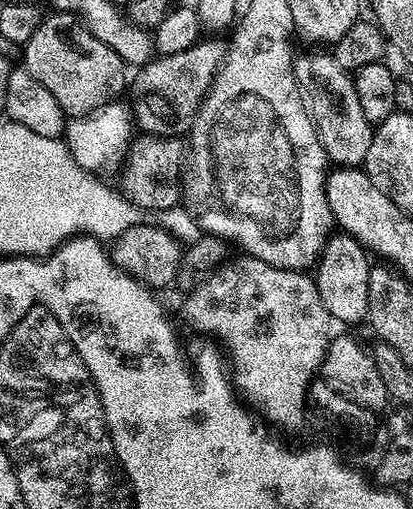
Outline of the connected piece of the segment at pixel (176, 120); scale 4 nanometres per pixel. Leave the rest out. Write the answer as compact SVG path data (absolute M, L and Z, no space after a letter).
M200 39L193 47L177 51L177 55L159 55L138 70L129 85L130 116L138 132L152 137L187 135L194 123L195 114L210 88L213 74L223 60L224 42L219 39Z

